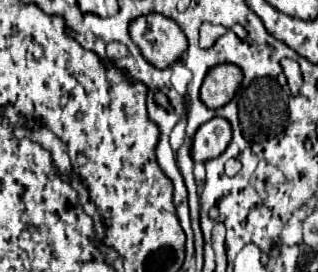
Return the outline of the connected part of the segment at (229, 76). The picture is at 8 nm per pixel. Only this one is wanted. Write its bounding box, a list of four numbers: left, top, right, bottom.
[201,63,243,109]

